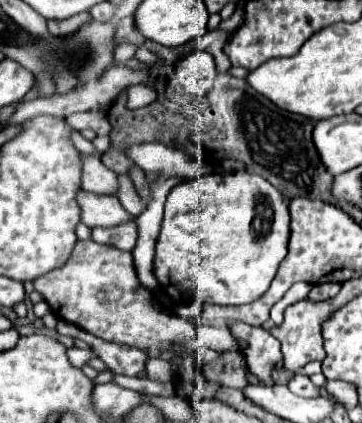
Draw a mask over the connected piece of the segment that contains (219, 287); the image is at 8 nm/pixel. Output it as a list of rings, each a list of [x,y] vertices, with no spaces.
[[[236,171],[236,173],[226,173],[226,175],[204,175],[204,177],[198,177],[198,179],[192,179],[192,181],[182,181],[176,187],[172,187],[172,191],[168,193],[168,199],[166,199],[162,231],[160,231],[160,237],[156,241],[154,275],[156,275],[158,283],[170,283],[166,291],[174,301],[184,301],[188,297],[188,299],[194,299],[194,301],[200,301],[200,303],[214,303],[214,305],[252,303],[252,301],[260,299],[268,291],[268,287],[270,287],[270,283],[272,283],[272,279],[274,279],[274,275],[278,271],[280,261],[286,257],[288,231],[290,231],[288,223],[290,223],[290,219],[288,219],[288,201],[284,201],[284,197],[266,179],[260,179],[260,175]]]

